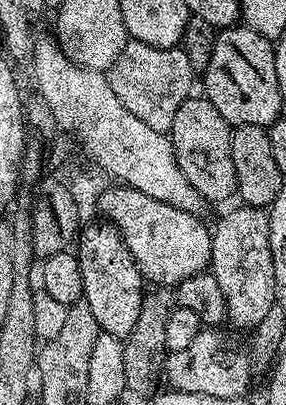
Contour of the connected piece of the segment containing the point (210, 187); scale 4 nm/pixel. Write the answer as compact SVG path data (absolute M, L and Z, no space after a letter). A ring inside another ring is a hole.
M191 96L181 105L179 112L175 112L175 124L171 124L168 135L173 141L175 160L183 176L187 176L191 188L195 188L195 192L199 192L199 196L205 199L206 203L225 202L229 197L232 199L236 195L235 163L231 160L233 127L227 120L223 120L223 116L219 116L215 104L211 104L204 96Z

